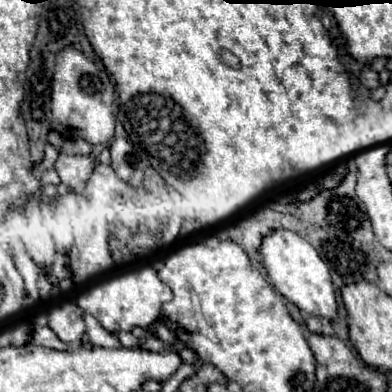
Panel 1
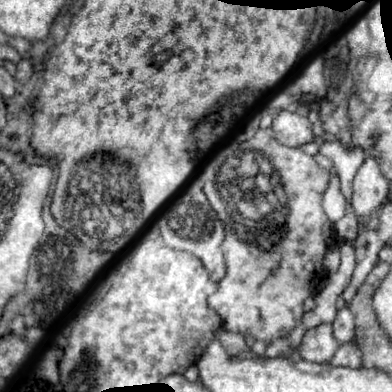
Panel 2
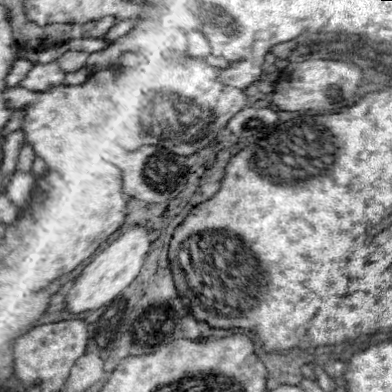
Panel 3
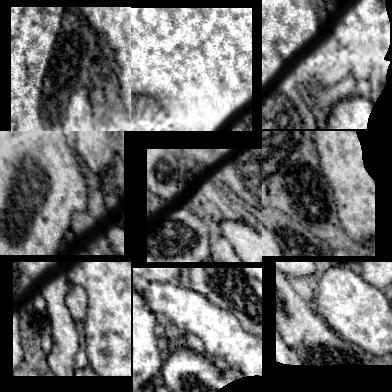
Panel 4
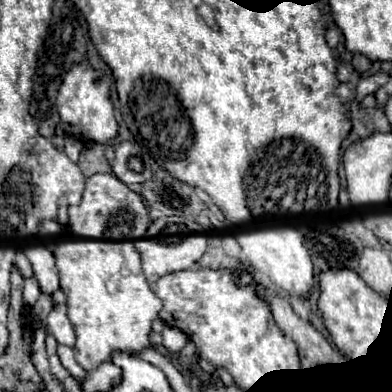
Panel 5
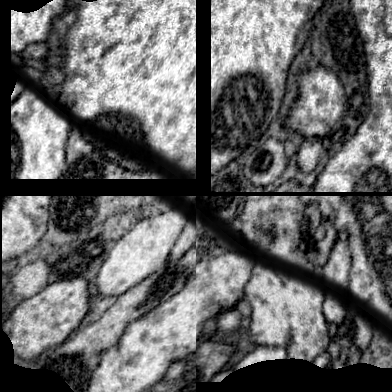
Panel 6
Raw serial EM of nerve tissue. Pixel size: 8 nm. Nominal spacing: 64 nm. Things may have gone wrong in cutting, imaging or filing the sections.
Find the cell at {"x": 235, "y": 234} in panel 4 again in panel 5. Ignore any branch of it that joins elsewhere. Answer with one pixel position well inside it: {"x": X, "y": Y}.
{"x": 269, "y": 244}

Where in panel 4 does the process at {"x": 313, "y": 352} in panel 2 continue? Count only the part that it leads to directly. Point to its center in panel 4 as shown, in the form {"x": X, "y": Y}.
{"x": 77, "y": 301}

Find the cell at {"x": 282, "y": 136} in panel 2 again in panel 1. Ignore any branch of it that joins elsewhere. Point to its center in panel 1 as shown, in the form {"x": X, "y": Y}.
{"x": 75, "y": 172}

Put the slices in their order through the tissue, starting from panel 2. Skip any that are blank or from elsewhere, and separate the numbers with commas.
2, 1, 3, 5, 6, 4

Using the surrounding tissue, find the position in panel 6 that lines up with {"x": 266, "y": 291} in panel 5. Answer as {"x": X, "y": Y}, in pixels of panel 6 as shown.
{"x": 132, "y": 301}

